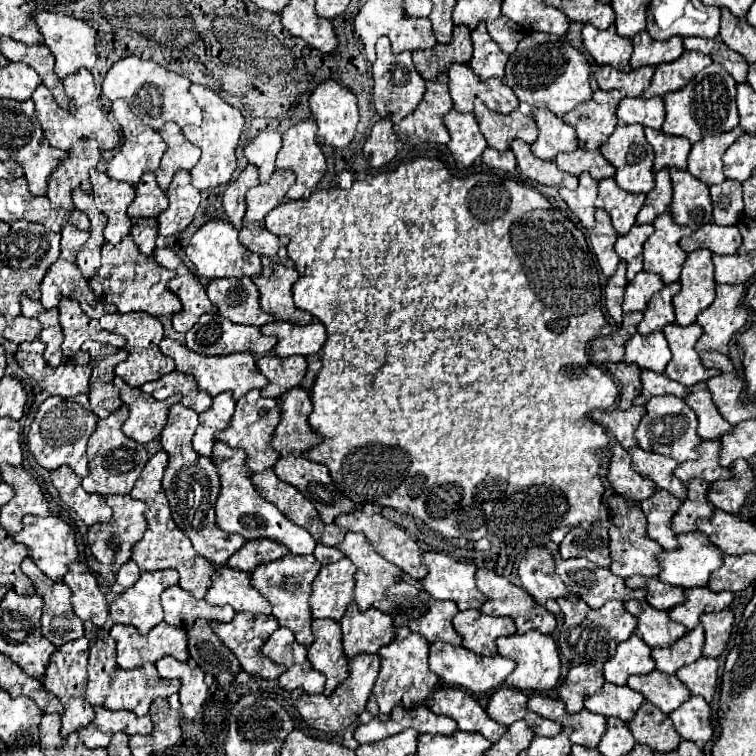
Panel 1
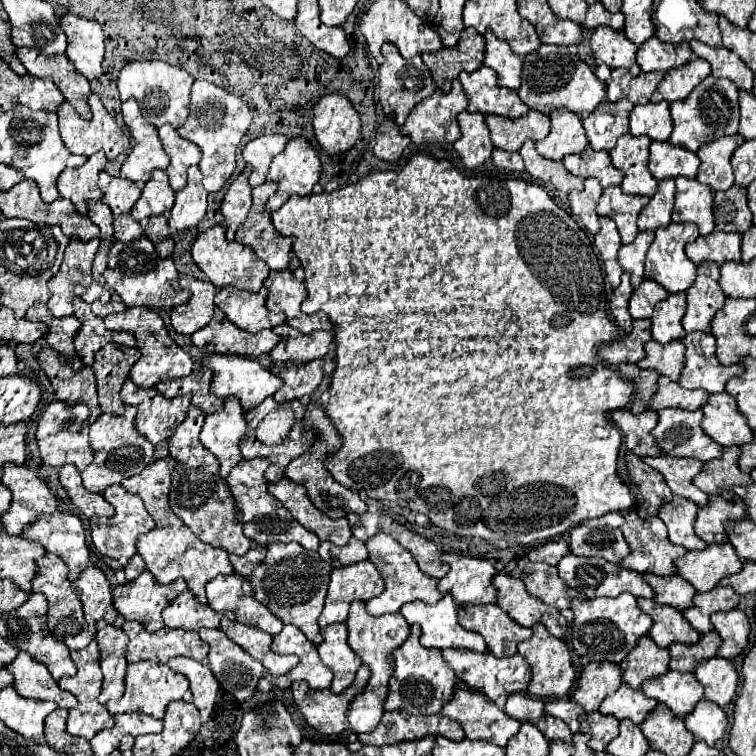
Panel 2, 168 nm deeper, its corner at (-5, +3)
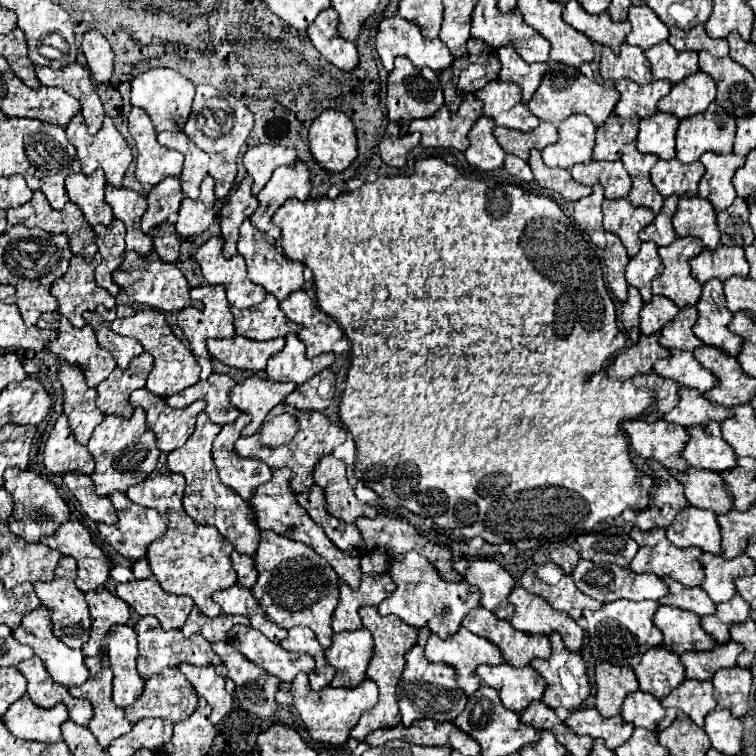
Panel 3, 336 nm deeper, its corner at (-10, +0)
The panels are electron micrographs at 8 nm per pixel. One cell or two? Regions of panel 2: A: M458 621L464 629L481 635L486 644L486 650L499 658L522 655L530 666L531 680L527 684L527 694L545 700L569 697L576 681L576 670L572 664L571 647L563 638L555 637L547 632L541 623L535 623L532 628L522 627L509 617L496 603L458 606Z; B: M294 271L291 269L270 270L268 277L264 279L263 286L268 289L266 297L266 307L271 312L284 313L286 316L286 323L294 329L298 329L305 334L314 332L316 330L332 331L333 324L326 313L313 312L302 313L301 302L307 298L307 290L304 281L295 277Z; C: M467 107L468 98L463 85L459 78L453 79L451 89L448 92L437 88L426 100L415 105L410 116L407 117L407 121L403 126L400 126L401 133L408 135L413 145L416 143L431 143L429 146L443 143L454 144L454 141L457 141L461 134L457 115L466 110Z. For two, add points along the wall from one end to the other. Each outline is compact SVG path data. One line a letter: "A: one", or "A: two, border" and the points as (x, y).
A: two, border (532, 628), (531, 635), (516, 647), (518, 653)
B: one
C: one

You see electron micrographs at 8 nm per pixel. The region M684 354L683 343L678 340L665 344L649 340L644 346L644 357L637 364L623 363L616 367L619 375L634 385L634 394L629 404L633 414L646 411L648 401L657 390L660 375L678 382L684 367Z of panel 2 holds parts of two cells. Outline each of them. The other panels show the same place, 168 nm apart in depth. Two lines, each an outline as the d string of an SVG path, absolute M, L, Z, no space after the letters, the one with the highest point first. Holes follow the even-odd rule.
M649 340L644 346L644 357L636 365L642 369L652 369L678 382L684 367L684 354L683 343L678 340L665 344Z
M623 363L616 367L619 375L629 380L634 385L634 394L632 394L629 404L630 411L633 414L642 413L648 408L652 394L657 390L657 380L660 374L652 369L642 369L635 363Z

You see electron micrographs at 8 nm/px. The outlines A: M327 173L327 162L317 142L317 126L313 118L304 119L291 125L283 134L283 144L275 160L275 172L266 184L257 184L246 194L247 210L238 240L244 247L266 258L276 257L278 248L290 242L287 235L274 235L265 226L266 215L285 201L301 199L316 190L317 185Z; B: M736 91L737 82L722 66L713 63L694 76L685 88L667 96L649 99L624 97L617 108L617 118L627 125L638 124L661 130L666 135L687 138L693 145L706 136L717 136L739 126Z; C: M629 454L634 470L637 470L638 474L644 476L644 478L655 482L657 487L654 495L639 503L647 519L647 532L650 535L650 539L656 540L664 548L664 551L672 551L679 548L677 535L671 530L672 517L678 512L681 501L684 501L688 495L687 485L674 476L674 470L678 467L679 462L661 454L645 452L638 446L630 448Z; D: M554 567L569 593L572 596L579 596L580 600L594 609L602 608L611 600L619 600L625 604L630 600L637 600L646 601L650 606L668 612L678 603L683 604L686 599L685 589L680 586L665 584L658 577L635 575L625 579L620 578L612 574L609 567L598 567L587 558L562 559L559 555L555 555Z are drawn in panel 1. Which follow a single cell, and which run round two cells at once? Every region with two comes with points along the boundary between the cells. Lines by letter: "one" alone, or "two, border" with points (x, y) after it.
A: two, border (275, 170), (288, 169), (294, 176), (294, 182), (285, 192), (286, 199)
B: two, border (663, 97), (664, 119), (661, 129)
C: two, border (657, 489), (666, 489), (680, 501)
D: two, border (625, 579), (624, 582), (630, 588), (641, 587), (645, 591), (645, 600)

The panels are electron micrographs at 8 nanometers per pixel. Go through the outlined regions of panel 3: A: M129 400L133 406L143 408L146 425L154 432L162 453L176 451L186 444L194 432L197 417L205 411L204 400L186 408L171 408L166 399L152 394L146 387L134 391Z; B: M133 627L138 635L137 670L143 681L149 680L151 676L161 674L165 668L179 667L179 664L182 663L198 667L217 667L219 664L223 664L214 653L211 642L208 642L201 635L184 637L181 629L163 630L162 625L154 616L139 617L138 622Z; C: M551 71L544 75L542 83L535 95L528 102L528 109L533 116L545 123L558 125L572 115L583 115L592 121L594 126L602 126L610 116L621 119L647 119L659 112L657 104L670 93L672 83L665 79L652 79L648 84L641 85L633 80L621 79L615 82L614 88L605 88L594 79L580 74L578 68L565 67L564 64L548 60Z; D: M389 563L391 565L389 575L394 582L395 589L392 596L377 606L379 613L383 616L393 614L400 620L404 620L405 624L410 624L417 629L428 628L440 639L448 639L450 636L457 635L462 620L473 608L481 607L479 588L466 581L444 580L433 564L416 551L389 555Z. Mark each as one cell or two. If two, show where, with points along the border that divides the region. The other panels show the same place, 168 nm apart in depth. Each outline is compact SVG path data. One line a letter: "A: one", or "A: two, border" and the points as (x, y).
A: one
B: one
C: two, border (615, 86), (619, 99), (615, 104), (613, 114)
D: one

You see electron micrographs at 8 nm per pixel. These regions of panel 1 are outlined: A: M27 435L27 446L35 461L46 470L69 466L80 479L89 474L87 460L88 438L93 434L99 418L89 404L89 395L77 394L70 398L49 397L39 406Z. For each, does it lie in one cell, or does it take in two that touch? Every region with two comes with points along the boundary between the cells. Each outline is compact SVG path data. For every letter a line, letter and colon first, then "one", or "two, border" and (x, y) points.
A: one

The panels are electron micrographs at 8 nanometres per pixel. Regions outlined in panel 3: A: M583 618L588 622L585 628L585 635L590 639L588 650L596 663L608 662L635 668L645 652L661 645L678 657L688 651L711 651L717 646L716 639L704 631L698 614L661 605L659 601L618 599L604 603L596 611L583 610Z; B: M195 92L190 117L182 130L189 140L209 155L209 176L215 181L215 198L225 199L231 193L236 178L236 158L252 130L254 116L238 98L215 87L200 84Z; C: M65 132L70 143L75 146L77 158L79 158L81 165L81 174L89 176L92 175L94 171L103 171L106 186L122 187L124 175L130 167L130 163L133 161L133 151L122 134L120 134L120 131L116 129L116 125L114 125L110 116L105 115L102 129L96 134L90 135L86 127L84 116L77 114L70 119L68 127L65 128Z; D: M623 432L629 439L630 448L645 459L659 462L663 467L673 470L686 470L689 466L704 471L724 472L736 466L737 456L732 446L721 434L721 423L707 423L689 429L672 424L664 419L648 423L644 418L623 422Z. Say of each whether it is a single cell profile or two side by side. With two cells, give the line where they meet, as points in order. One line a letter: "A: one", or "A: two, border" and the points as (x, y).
A: two, border (660, 604), (654, 613), (652, 621), (662, 636), (663, 644)
B: one
C: one
D: two, border (687, 429), (688, 439), (681, 451), (681, 456), (689, 465)

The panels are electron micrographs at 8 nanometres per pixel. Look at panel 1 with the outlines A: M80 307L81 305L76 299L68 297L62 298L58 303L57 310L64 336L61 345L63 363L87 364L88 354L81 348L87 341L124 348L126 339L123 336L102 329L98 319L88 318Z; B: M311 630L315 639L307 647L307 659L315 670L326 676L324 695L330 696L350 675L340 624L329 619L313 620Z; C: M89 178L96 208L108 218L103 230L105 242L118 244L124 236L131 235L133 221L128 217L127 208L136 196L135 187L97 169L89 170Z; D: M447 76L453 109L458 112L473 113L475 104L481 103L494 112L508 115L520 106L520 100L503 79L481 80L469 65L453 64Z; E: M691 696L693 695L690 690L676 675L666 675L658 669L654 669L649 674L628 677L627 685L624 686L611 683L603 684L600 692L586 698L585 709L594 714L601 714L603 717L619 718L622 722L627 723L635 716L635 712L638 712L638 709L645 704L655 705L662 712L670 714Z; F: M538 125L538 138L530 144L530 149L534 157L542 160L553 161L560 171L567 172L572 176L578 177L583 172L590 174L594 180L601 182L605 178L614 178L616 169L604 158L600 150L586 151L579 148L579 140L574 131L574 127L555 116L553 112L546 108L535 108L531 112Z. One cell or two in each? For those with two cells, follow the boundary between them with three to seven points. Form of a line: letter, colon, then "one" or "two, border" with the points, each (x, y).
A: one
B: one
C: one
D: one
E: two, border (627, 685), (639, 691), (645, 697), (646, 703)
F: two, border (578, 148), (568, 152), (561, 151), (552, 160)

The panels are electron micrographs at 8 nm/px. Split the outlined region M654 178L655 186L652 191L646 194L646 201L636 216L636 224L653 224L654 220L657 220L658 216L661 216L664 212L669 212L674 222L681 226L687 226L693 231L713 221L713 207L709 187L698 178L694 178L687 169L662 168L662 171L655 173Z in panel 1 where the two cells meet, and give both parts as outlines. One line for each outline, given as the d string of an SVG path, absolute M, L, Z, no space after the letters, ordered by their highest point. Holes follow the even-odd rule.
M669 168L655 173L655 186L646 194L646 201L636 216L638 225L653 224L658 216L669 212L673 195L673 187L669 175Z
M669 169L673 195L669 213L674 222L693 231L713 221L709 187L688 170Z

